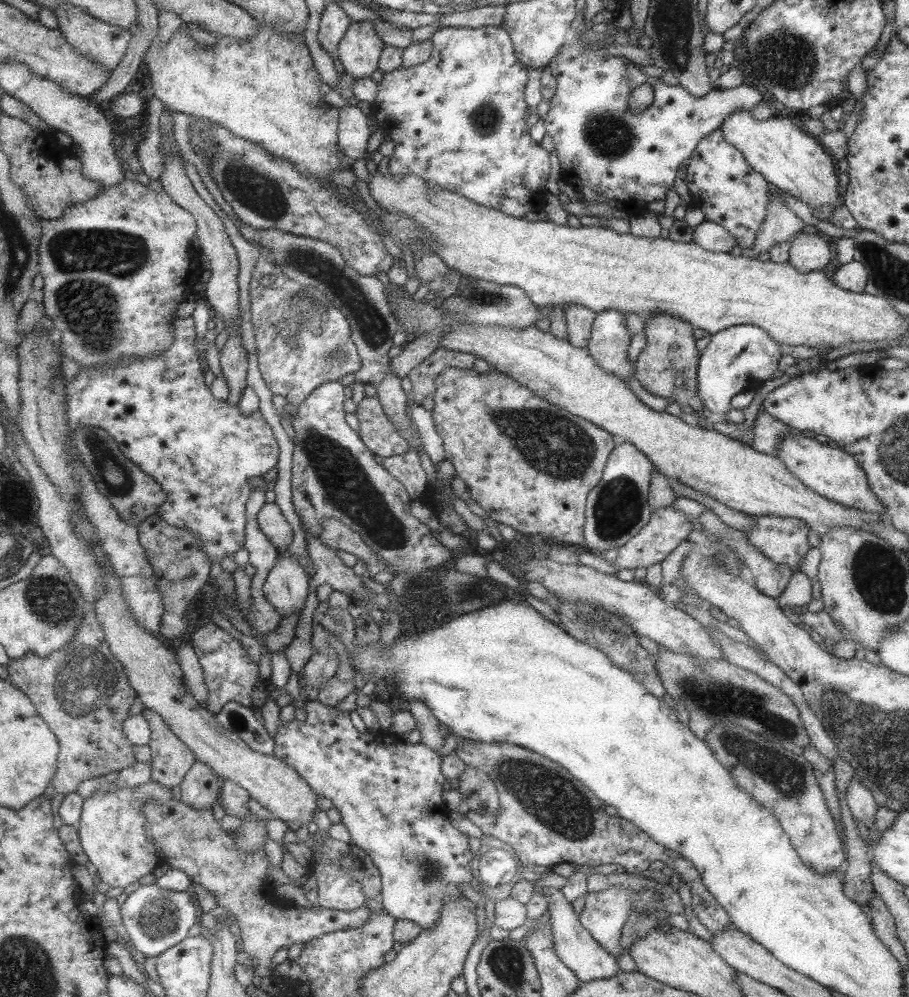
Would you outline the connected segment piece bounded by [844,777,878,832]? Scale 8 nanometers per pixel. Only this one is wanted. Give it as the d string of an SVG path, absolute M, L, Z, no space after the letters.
M853 777L847 785L844 799L852 818L856 818L859 822L865 824L869 831L873 832L873 815L876 814L878 806L869 789L865 788L861 781Z

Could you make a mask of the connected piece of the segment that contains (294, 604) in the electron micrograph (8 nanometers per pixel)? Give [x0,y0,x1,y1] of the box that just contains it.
[264,556,311,616]

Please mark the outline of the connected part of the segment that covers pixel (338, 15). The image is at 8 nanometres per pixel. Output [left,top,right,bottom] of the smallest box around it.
[318,2,351,52]

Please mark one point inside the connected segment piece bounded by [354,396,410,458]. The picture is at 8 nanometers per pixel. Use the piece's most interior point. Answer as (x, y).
(376, 430)

